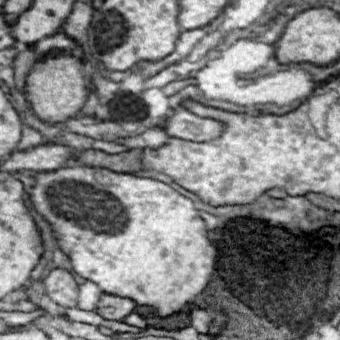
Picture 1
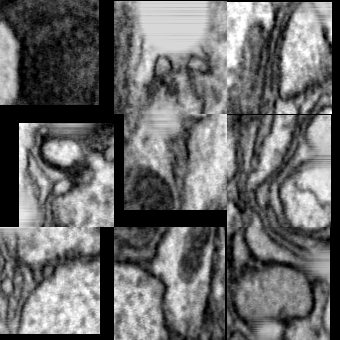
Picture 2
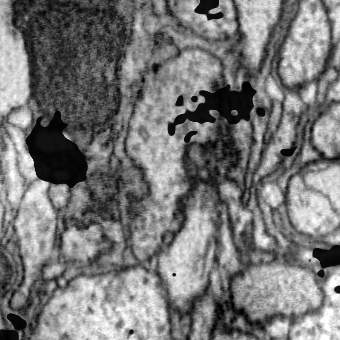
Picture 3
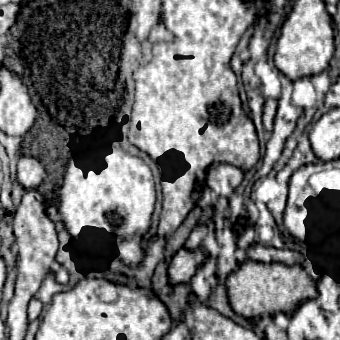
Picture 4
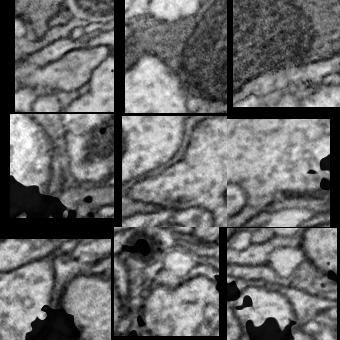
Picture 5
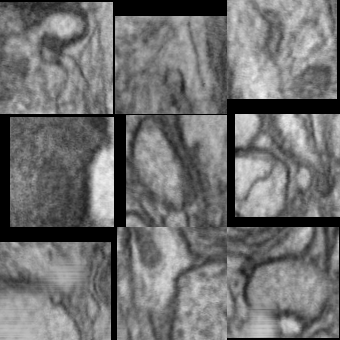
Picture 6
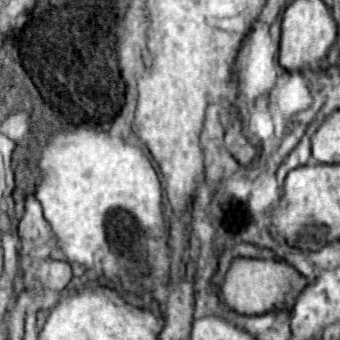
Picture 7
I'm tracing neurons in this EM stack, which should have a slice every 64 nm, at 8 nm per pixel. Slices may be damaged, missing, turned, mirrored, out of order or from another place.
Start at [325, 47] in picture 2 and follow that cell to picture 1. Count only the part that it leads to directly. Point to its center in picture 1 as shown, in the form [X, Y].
[317, 36]

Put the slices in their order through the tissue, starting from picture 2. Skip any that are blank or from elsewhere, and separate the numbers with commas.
2, 6, 3, 4, 5, 7, 1

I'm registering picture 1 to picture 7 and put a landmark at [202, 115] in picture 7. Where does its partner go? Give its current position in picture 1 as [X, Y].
[225, 139]

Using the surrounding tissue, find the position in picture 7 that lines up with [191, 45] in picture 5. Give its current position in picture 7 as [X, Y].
[60, 113]

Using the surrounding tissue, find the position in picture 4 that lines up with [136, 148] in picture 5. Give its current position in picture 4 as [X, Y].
[132, 200]

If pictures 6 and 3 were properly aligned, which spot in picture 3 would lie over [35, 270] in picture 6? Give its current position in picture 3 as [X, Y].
[79, 253]

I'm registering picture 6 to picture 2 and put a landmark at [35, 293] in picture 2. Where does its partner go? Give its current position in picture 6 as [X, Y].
[68, 317]

